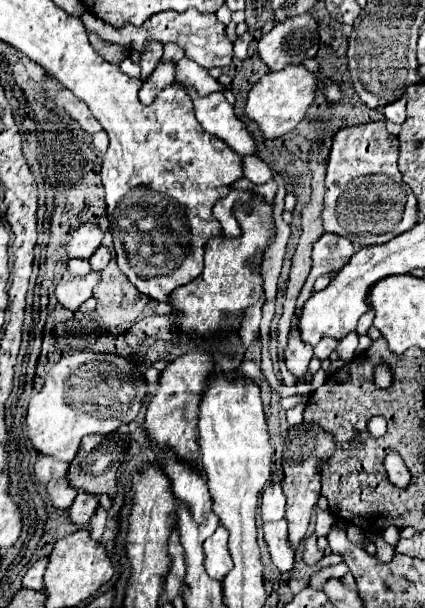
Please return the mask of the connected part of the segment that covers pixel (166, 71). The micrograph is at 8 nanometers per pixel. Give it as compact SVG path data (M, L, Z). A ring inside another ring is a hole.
M160 60L156 70L144 80L144 86L140 90L140 100L144 104L150 104L156 98L156 94L160 90L164 90L166 86L170 86L170 84L178 84L178 80L176 80L176 64Z

